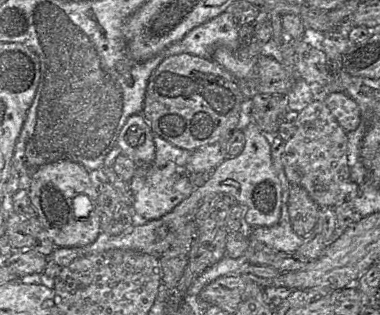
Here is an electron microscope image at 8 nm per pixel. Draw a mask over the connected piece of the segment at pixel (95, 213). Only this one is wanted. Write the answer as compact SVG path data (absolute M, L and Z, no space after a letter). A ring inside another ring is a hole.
M61 160L41 166L32 176L28 193L36 216L57 248L86 246L93 243L100 234L98 189L82 165ZM79 194L85 194L91 202L91 211L86 218L76 217L73 213L72 200Z

